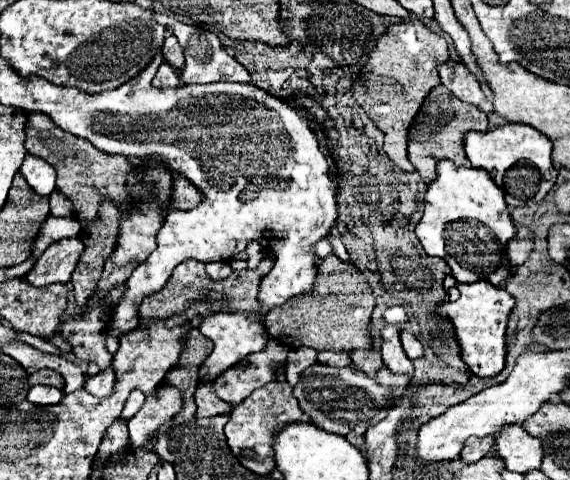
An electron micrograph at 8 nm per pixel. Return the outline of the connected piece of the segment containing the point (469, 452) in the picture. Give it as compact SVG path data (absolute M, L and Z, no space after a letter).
M488 435L488 437L470 437L464 443L464 447L462 447L460 459L464 463L474 463L474 461L482 459L484 455L488 455L488 451L492 449L492 443L494 443L494 435Z

